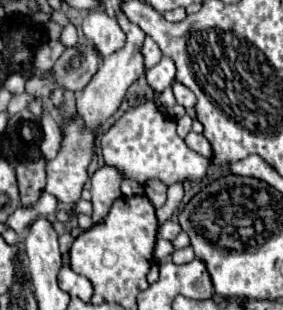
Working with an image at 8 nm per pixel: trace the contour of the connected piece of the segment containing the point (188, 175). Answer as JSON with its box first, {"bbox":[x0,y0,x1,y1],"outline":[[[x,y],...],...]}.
{"bbox":[102,97,208,185],"outline":[[[138,97],[136,105],[132,105],[118,121],[110,125],[110,129],[102,135],[102,155],[108,165],[118,167],[126,177],[144,183],[154,177],[172,185],[176,181],[198,181],[206,175],[208,159],[192,151],[184,139],[176,133],[176,119],[162,113],[154,101]]]}

